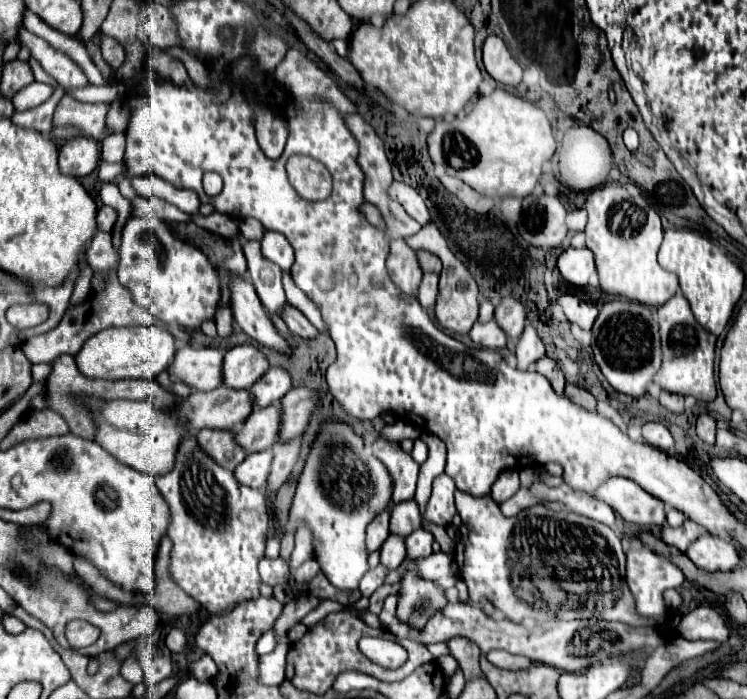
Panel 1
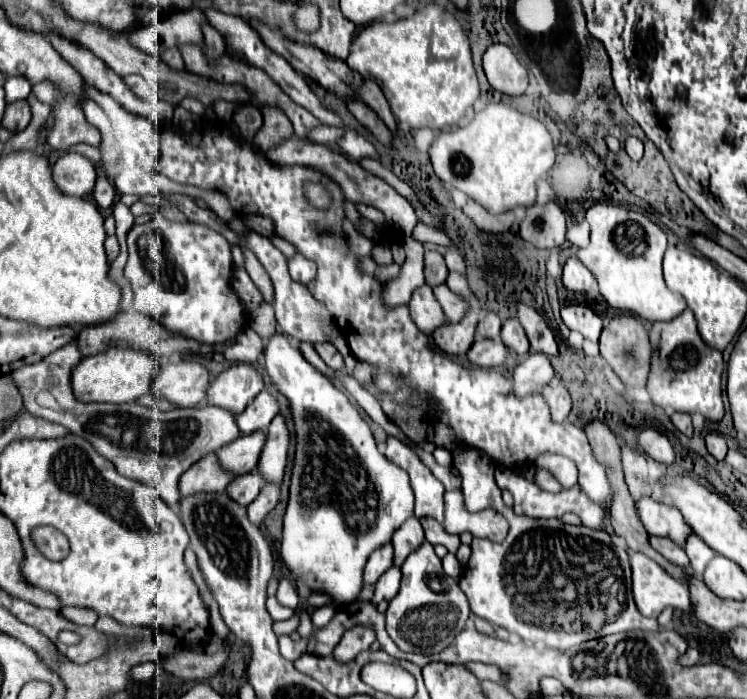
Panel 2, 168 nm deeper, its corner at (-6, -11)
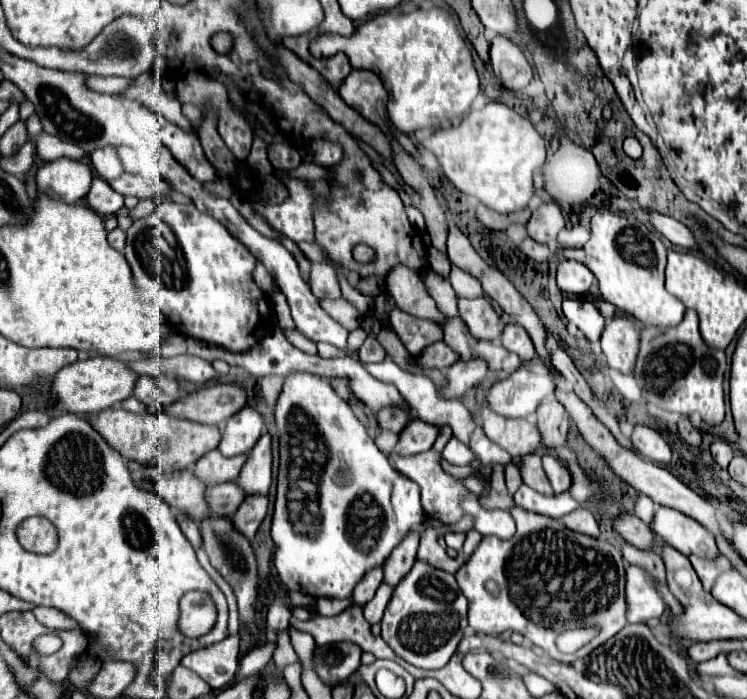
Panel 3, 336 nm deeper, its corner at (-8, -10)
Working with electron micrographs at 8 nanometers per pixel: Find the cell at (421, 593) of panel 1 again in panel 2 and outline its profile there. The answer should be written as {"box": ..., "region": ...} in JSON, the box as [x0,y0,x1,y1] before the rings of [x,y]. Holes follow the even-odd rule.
{"box":[386,542,470,656],"region":[[[424,542],[402,564],[400,592],[390,600],[386,610],[386,632],[402,652],[416,652],[424,656],[446,650],[454,636],[462,632],[470,616],[470,604],[466,594],[458,588],[458,582],[442,568],[430,542]]]}

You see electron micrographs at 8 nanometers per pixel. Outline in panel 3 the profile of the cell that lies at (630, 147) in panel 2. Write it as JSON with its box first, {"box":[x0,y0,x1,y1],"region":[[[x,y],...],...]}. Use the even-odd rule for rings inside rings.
{"box":[624,137,642,159],"region":[[[628,137],[628,139],[624,141],[624,151],[626,151],[626,155],[632,157],[632,159],[640,159],[640,157],[642,157],[642,145],[640,145],[640,141],[638,141],[636,137]]]}

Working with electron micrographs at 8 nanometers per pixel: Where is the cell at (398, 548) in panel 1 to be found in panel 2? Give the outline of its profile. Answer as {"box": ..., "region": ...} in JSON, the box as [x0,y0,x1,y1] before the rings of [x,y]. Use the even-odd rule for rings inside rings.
{"box":[372,566,402,604],"region":[[[396,566],[388,568],[388,570],[386,570],[386,574],[382,574],[382,578],[378,580],[378,584],[376,584],[376,588],[374,588],[372,604],[380,604],[382,600],[392,600],[392,598],[394,598],[394,594],[398,592],[400,578],[402,578],[400,568],[396,568]]]}

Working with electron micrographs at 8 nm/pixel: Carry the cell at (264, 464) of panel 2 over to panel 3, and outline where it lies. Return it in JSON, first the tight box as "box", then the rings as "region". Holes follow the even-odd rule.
{"box":[238,433,272,495],"region":[[[264,433],[256,447],[250,451],[248,461],[244,463],[240,477],[238,477],[240,487],[250,493],[260,493],[266,495],[272,485],[272,435]]]}

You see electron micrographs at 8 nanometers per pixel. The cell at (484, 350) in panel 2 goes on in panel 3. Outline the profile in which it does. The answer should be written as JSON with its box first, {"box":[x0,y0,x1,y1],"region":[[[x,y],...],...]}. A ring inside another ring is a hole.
{"box":[444,359,490,399],"region":[[[460,359],[448,369],[448,387],[444,389],[446,399],[458,399],[466,391],[470,391],[474,385],[478,385],[486,375],[490,373],[490,367],[484,359]]]}

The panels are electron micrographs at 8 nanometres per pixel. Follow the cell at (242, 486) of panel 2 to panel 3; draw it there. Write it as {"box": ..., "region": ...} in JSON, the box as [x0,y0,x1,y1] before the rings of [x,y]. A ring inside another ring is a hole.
{"box":[208,483,246,515],"region":[[[218,483],[208,487],[210,511],[216,511],[216,515],[234,515],[244,499],[246,493],[238,483]]]}

